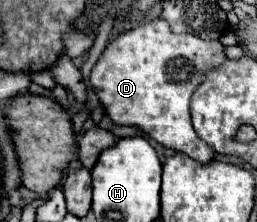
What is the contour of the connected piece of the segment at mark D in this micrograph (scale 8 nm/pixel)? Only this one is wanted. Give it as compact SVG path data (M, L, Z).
M156 18L146 23L140 23L120 36L116 36L108 48L98 58L96 66L90 72L90 82L94 86L94 92L98 94L104 110L108 116L120 124L120 126L138 126L146 136L154 138L166 148L174 148L178 152L188 154L190 158L198 162L210 162L214 160L216 152L210 144L200 142L200 136L192 128L190 118L190 98L196 92L196 88L204 82L206 74L216 70L226 58L224 44L220 40L202 40L192 34L174 34L170 24L162 18Z

